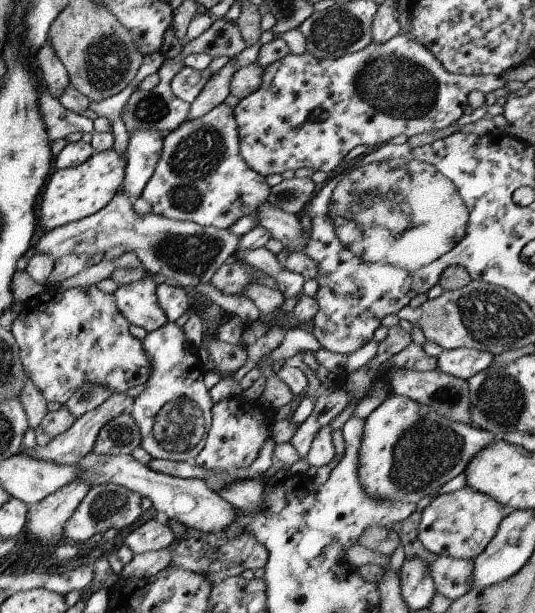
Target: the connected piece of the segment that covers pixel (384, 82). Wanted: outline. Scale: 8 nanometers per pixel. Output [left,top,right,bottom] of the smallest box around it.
[232,34,506,178]

